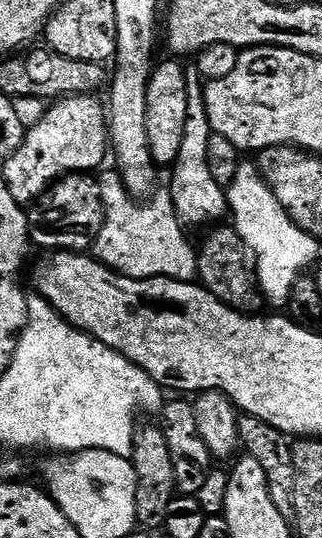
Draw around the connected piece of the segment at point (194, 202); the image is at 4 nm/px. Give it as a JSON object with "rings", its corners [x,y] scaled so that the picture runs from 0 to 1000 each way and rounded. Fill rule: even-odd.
{"rings":[[[590,115],[575,121],[578,169],[584,171],[581,214],[571,227],[571,258],[559,268],[550,297],[534,303],[534,327],[522,351],[537,372],[540,390],[553,411],[575,422],[634,420],[689,401],[705,400],[699,351],[671,336],[646,310],[646,260],[661,249],[646,223],[634,147],[618,134],[612,117]]]}

